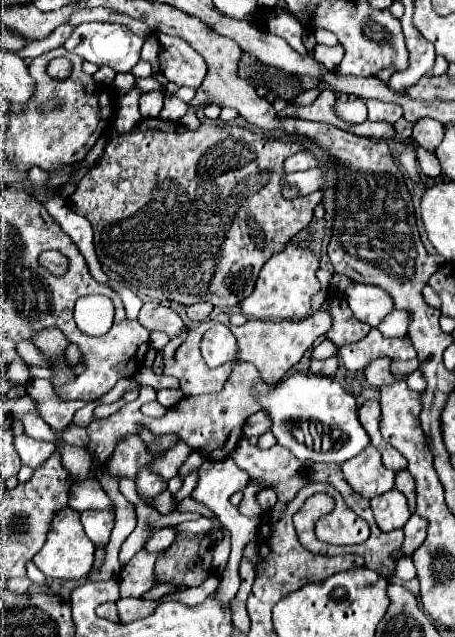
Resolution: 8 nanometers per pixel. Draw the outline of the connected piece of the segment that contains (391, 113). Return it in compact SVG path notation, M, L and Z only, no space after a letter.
M362 99L368 107L368 119L370 121L388 121L388 123L396 123L402 117L400 107L396 107L396 103L380 103L376 99Z

